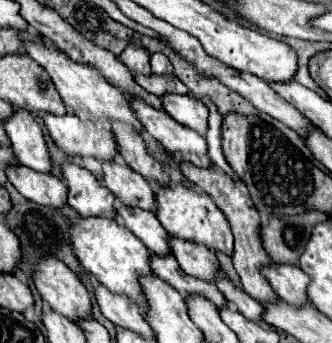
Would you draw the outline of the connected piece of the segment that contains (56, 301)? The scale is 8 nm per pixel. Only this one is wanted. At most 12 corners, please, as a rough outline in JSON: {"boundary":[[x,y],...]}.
{"boundary":[[54,257],[32,273],[42,299],[70,321],[90,315],[90,295]]}

